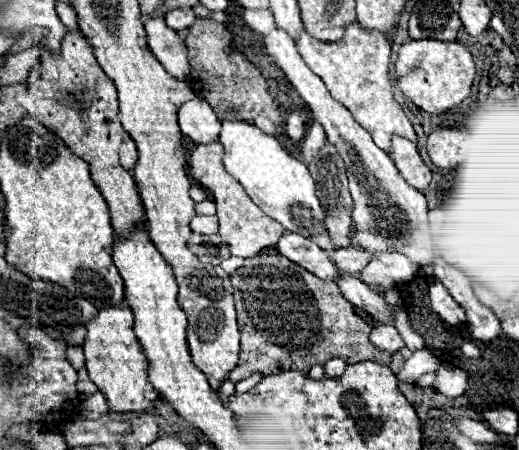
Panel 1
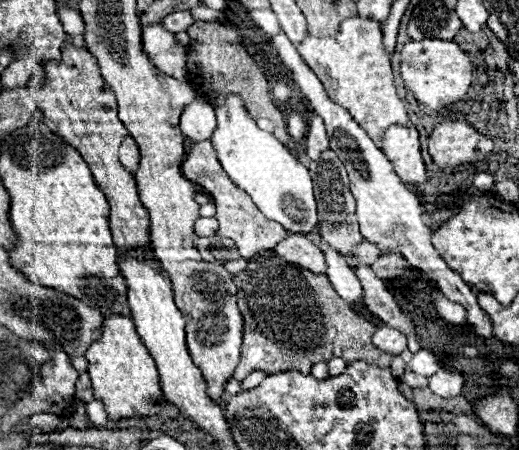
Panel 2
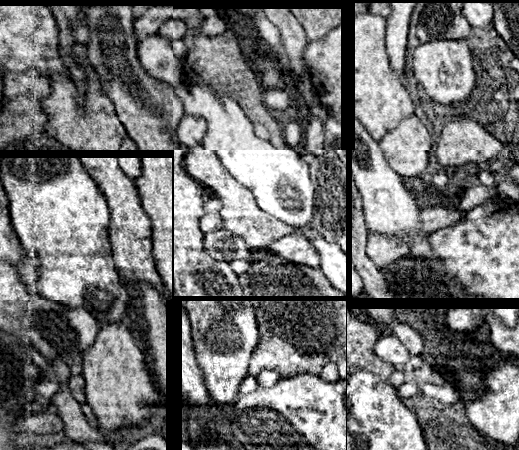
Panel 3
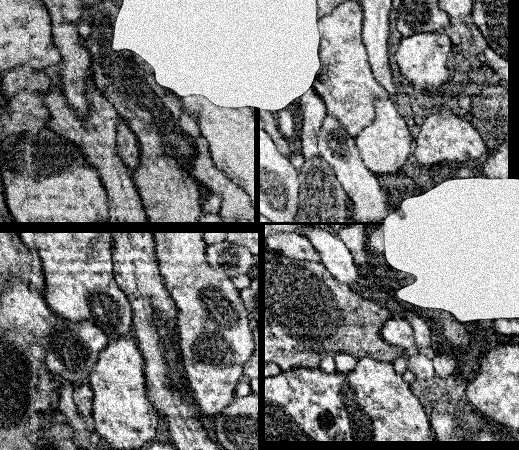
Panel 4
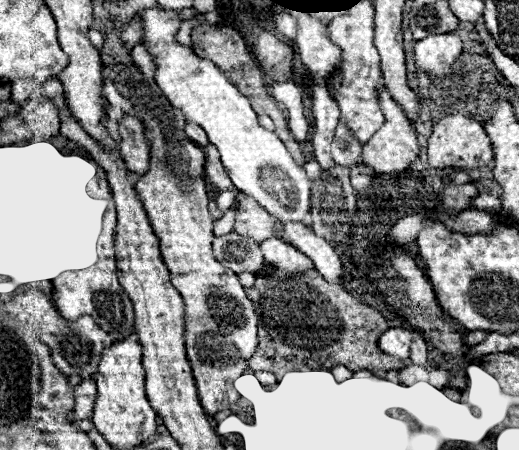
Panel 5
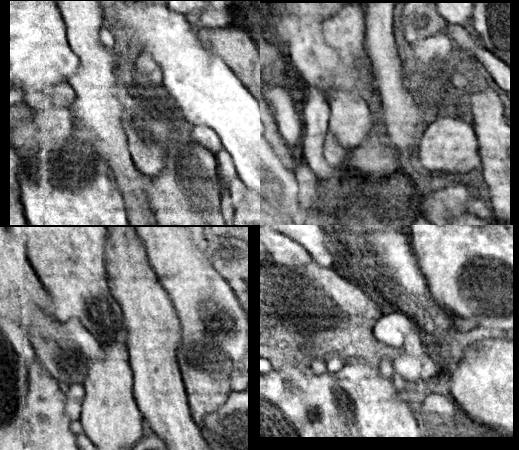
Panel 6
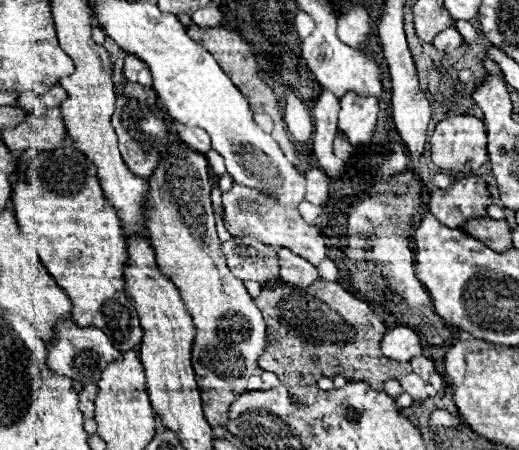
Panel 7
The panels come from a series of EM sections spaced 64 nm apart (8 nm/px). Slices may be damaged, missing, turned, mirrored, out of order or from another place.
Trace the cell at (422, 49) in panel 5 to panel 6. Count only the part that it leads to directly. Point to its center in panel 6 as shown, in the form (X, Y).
(436, 48)

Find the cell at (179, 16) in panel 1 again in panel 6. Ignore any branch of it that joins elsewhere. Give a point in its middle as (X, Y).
(208, 93)

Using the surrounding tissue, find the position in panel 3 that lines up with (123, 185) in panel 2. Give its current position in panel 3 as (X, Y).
(121, 192)

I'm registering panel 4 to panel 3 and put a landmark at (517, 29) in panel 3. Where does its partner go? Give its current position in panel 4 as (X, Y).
(496, 23)

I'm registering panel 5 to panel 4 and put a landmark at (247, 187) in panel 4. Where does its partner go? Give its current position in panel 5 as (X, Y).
(253, 191)

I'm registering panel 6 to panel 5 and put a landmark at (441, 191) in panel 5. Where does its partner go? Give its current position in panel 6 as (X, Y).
(431, 194)

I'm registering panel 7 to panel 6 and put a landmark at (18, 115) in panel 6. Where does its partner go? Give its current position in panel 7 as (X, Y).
(8, 114)

